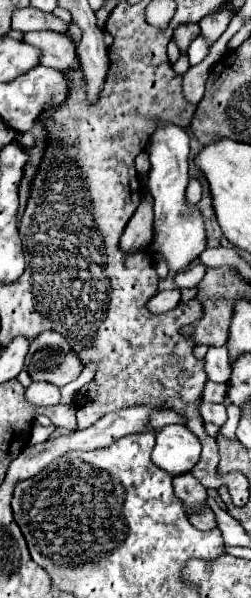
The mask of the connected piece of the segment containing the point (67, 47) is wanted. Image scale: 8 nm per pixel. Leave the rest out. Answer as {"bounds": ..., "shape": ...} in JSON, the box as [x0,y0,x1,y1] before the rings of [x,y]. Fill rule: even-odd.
{"bounds":[24,32,80,72],"shape":[[[28,32],[24,34],[24,42],[42,50],[42,66],[56,68],[60,72],[78,70],[80,62],[76,56],[76,46],[68,34],[56,32]]]}

